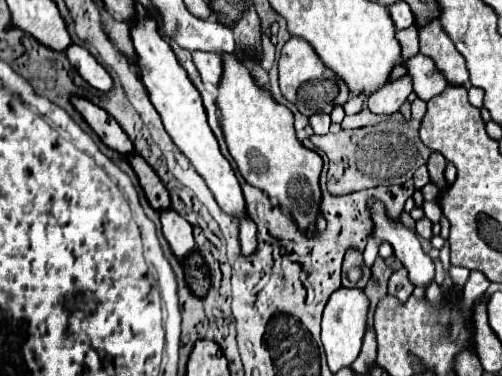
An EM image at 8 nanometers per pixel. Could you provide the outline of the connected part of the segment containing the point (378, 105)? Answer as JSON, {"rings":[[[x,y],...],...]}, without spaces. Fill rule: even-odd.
{"rings":[[[401,76],[399,80],[381,86],[381,90],[373,92],[367,100],[367,108],[373,114],[395,114],[399,112],[401,104],[407,100],[407,96],[411,94],[411,78],[409,76]]]}

